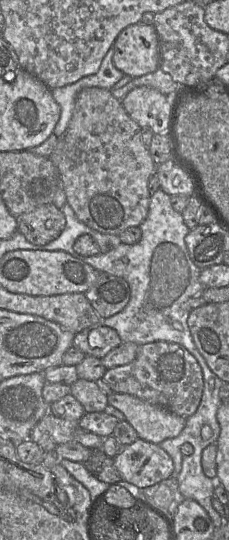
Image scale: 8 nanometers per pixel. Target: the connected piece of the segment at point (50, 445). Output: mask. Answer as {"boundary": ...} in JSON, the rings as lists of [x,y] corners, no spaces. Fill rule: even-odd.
{"boundary":[[[48,412],[33,427],[29,438],[44,453],[54,452],[58,445],[73,441],[73,434],[78,427],[78,421],[61,419]]]}

